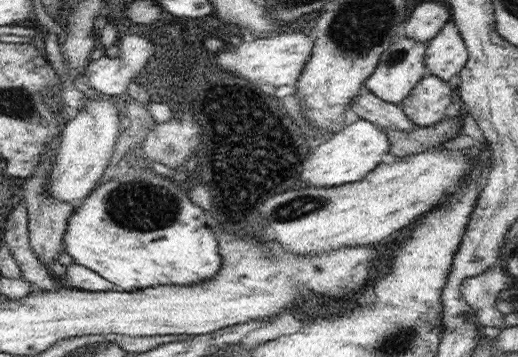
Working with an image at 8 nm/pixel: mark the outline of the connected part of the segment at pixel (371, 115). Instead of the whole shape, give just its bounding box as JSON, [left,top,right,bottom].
[350,86,418,130]

